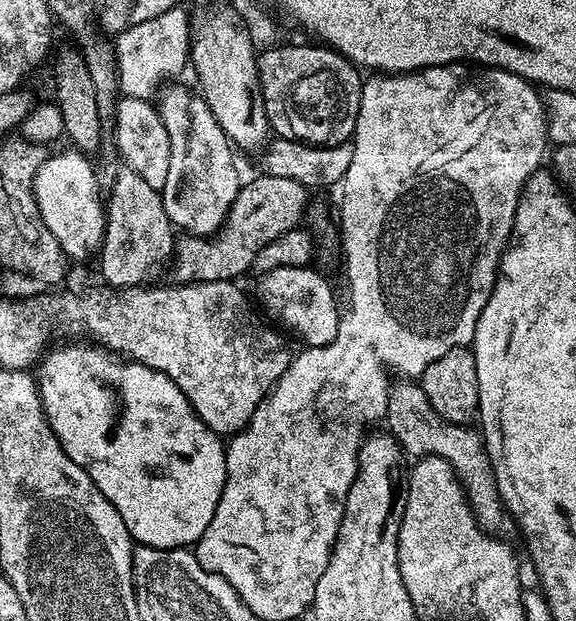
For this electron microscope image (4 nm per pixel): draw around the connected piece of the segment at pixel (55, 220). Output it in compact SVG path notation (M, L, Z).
M66 147L63 153L51 152L40 171L36 171L34 198L36 207L40 207L40 219L44 219L44 227L56 235L56 243L60 243L71 262L86 261L102 248L106 211L98 192L98 174L91 158L73 147Z

